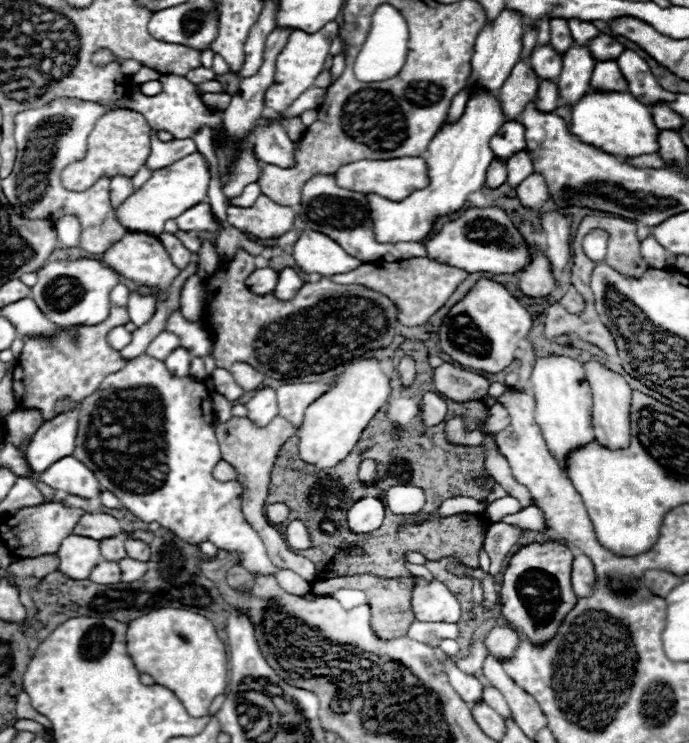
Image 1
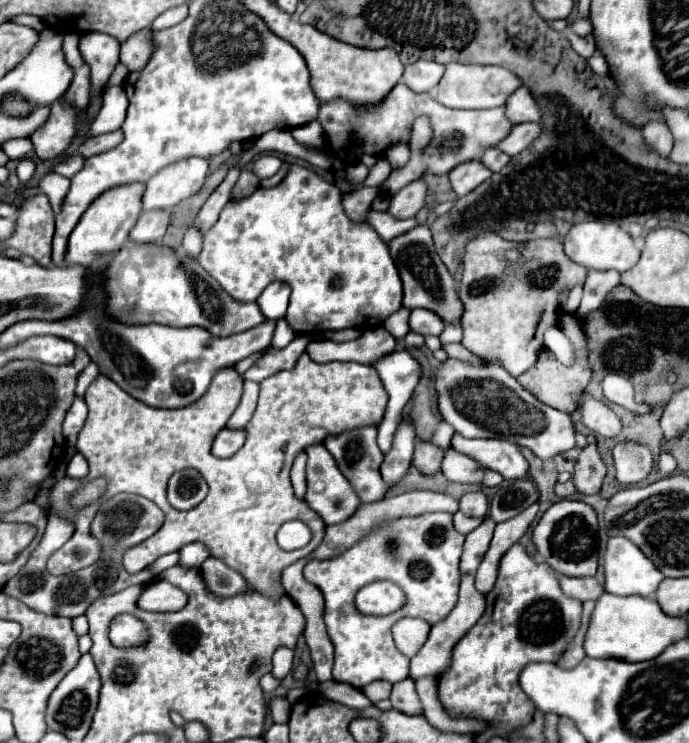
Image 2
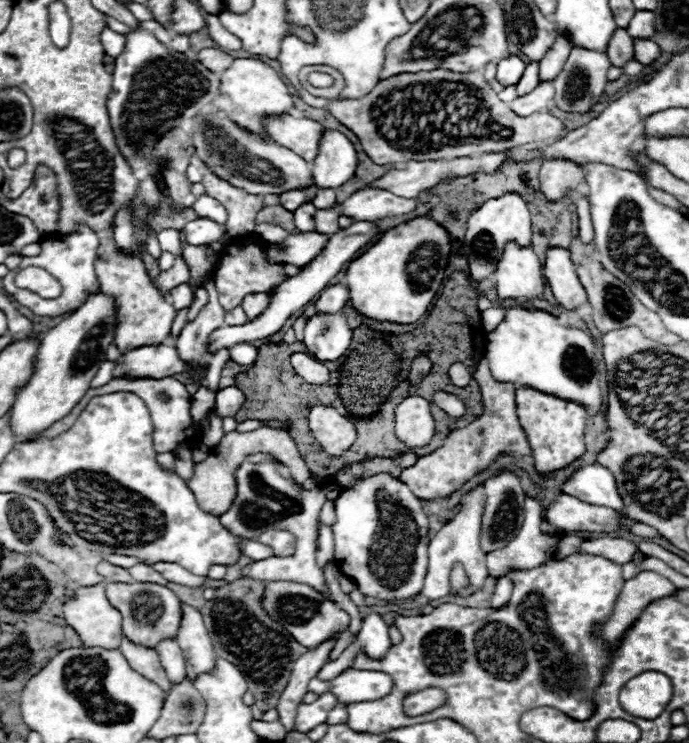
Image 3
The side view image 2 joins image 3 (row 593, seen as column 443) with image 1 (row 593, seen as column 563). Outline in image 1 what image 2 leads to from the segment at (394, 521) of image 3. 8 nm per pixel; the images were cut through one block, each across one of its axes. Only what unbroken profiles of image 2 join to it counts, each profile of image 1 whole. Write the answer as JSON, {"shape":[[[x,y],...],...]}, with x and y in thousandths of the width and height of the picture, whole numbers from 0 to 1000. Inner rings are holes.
{"shape":[[[604,778],[598,794],[598,821],[610,837],[665,837],[668,810],[662,802],[636,781]]]}

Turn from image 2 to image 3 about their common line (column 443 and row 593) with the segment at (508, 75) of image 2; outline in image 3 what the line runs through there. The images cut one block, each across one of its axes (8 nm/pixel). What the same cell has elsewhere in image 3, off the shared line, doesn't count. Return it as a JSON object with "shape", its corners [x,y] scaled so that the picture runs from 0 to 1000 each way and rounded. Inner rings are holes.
{"shape":[[[154,786],[113,791],[110,794],[110,808],[93,813],[96,837],[113,851],[122,872],[134,872],[134,869],[174,872],[174,864],[177,864],[177,829],[165,816],[160,816],[160,810],[151,799],[151,791],[154,791]]]}

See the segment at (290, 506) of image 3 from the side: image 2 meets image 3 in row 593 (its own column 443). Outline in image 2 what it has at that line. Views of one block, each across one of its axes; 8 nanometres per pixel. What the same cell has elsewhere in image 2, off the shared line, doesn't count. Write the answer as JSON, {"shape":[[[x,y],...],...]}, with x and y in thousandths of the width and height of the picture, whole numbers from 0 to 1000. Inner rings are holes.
{"shape":[[[604,415],[595,423],[595,441],[612,452],[621,452],[621,450],[636,452],[644,444],[644,436],[642,436],[642,428],[636,428],[636,423],[630,423],[627,417]]]}

